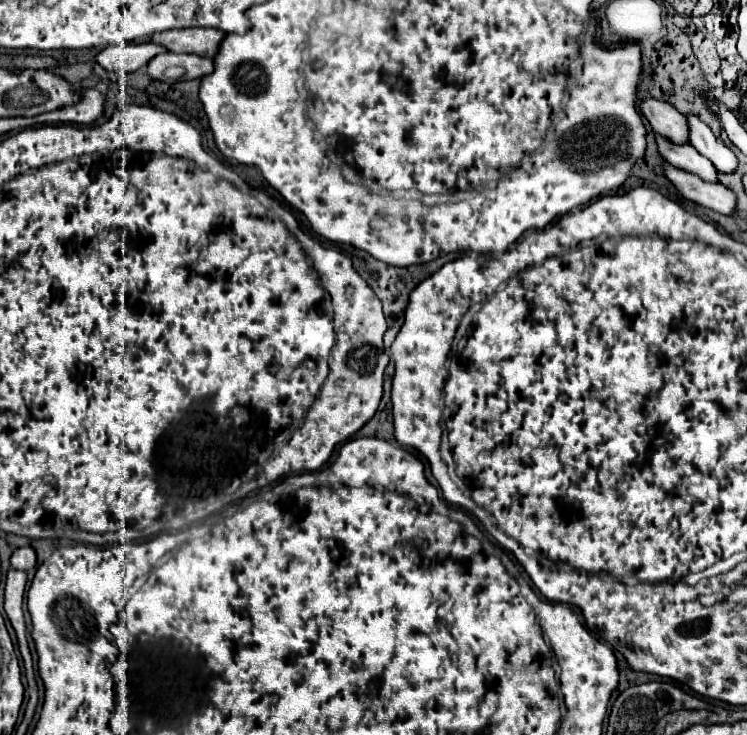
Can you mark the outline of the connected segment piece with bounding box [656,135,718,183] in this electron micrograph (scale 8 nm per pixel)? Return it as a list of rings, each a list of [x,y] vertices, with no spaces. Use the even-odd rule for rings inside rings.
[[[656,135],[656,141],[658,141],[658,151],[660,155],[674,167],[678,169],[684,169],[688,173],[694,173],[698,175],[700,179],[708,181],[708,183],[718,183],[718,171],[716,167],[704,157],[700,155],[692,145],[674,145],[670,143],[668,139]]]

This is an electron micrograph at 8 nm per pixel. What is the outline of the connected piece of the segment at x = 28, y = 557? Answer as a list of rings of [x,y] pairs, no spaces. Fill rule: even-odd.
[[[18,547],[14,549],[12,557],[10,557],[10,567],[12,569],[20,569],[20,571],[28,571],[32,567],[36,567],[36,553],[32,547]]]

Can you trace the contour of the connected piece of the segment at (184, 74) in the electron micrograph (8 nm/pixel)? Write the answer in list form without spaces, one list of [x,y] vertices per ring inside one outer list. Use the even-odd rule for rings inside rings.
[[[166,51],[164,55],[156,55],[156,59],[148,63],[146,73],[158,81],[176,83],[176,81],[188,81],[188,79],[202,79],[204,75],[212,73],[212,69],[214,69],[212,59]]]

